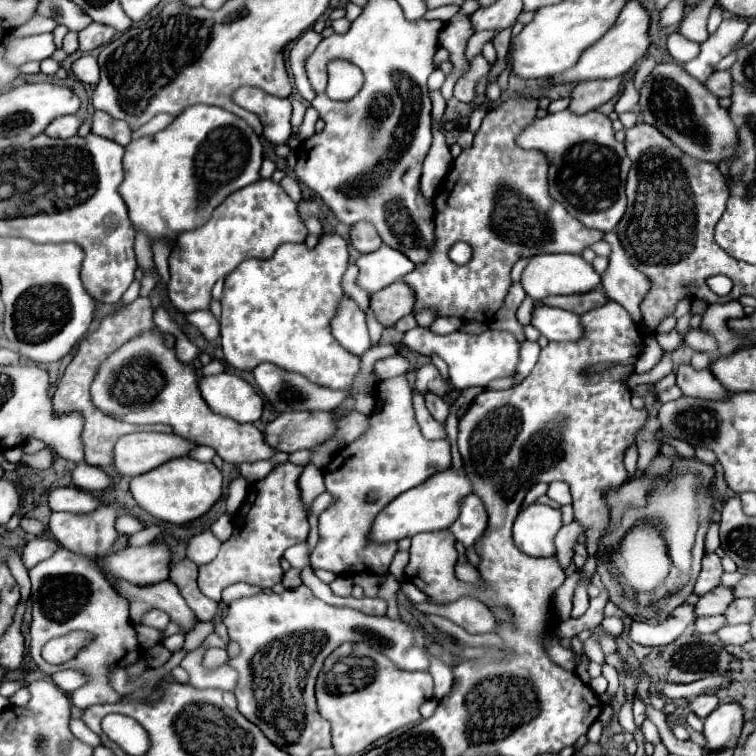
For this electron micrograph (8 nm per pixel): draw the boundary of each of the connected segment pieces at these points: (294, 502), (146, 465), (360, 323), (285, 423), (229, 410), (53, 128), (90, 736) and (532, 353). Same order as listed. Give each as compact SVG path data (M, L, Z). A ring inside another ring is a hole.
M283 462L277 464L263 480L251 484L243 510L233 516L233 536L221 544L213 562L199 568L199 588L207 598L219 603L223 590L235 582L246 582L261 588L273 588L281 582L283 568L279 560L283 552L293 544L305 542L309 534L309 522L297 488L301 470L301 466Z
M141 432L119 438L115 444L115 470L125 476L145 474L173 458L189 456L197 442L185 440L177 434Z
M349 296L341 300L339 312L331 328L333 328L333 336L337 338L337 342L355 356L363 356L373 346L367 334L365 314L359 310L355 300Z
M285 412L267 424L265 440L279 452L291 454L327 442L335 428L335 412Z
M221 372L215 376L203 376L199 390L213 412L233 418L241 424L257 422L263 414L261 396L237 374Z
M59 116L57 120L53 120L49 124L49 128L45 128L45 134L69 138L69 136L77 134L77 128L79 128L79 120L75 116Z
M73 718L69 726L71 726L71 732L73 732L79 740L83 740L85 744L89 744L89 746L95 748L95 746L101 742L101 740L99 740L99 738L85 726L85 722L83 722L81 718Z
M527 340L527 342L521 344L521 362L519 362L519 366L517 366L515 374L513 374L513 378L517 382L521 382L525 376L529 376L529 372L533 370L533 366L535 366L535 362L539 358L539 352L541 352L541 348L539 348L537 342Z

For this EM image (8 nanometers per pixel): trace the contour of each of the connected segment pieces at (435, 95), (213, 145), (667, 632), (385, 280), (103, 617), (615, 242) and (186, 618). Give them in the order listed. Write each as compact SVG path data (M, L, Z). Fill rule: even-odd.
M441 90L431 92L431 102L433 102L433 146L425 158L422 167L420 188L423 190L423 196L427 199L433 199L439 192L439 184L449 172L449 166L453 162L449 154L449 146L445 144L445 136L441 132L441 116L445 110L445 98L441 96Z
M189 106L167 128L157 134L141 136L125 146L123 182L119 192L129 208L135 230L145 230L149 238L175 238L185 230L195 230L211 218L211 212L235 190L257 182L261 168L261 140L239 116L217 106Z
M679 606L677 610L673 610L673 614L659 622L659 624L651 624L651 622L631 622L629 634L633 638L633 642L643 644L643 646L665 646L671 644L673 640L677 640L691 624L695 624L697 614L695 614L695 606Z
M381 246L379 250L371 252L371 254L363 254L357 260L359 266L359 286L369 290L369 292L377 292L397 280L401 280L405 274L413 272L415 264L401 252L397 252L395 248L389 246Z
M59 548L51 558L39 562L35 568L29 570L29 576L31 576L31 600L33 600L33 622L31 622L31 658L35 660L35 664L47 672L47 674L53 674L57 672L59 668L81 668L81 672L85 672L87 676L87 682L75 692L75 696L71 698L71 702L79 708L89 708L89 706L95 706L95 704L107 704L107 702L119 702L121 696L109 686L109 672L113 666L129 666L133 662L139 660L139 642L137 642L137 634L135 634L135 628L131 626L131 620L129 620L129 604L127 600L123 600L115 588L109 584L109 580L103 576L99 564L91 558L85 558L85 556L77 556L65 548ZM71 630L89 630L95 634L95 640L91 642L89 648L81 650L71 662L65 662L61 666L51 666L47 664L43 658L41 658L41 648L45 646L47 640L51 638L57 638L57 636L63 636L63 634L69 634Z
M607 232L605 242L611 246L611 256L607 270L601 274L603 292L607 294L607 298L625 306L635 324L641 326L639 304L647 294L649 278L631 266L615 232Z
M169 580L153 584L153 586L133 586L127 582L119 584L119 592L123 596L129 596L131 602L131 620L133 624L139 624L141 616L151 610L159 608L165 610L173 622L179 624L183 632L191 632L195 624L195 614L179 594L177 586Z

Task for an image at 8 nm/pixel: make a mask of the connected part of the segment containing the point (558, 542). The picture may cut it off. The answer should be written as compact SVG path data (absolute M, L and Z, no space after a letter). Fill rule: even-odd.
M571 522L569 526L563 526L557 536L555 536L555 558L559 560L561 568L565 570L571 564L571 556L573 556L573 546L577 542L577 536L583 534L583 528L577 522Z

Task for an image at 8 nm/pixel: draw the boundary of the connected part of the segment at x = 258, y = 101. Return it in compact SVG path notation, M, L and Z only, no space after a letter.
M241 86L233 94L233 102L259 116L263 124L263 136L269 142L285 144L285 140L291 136L291 124L289 124L291 100L289 98L275 98L259 88Z

